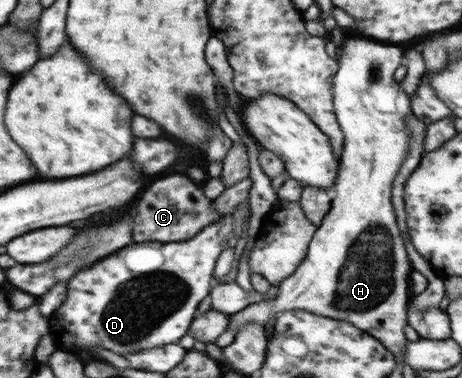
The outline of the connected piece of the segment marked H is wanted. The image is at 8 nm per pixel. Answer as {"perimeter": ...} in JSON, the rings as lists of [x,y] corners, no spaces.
{"perimeter":[[[349,37],[343,43],[343,53],[339,55],[340,72],[333,80],[332,93],[335,99],[337,121],[344,131],[344,147],[340,155],[338,176],[334,182],[335,197],[329,212],[318,225],[308,247],[308,255],[297,271],[283,280],[277,295],[271,300],[247,305],[242,311],[229,316],[229,329],[235,336],[245,325],[259,323],[267,325],[279,313],[290,310],[307,310],[309,313],[349,321],[357,329],[365,330],[378,338],[394,355],[403,357],[407,339],[403,329],[407,327],[407,303],[409,303],[409,273],[411,263],[405,253],[403,241],[395,221],[396,211],[391,207],[391,185],[405,165],[411,130],[407,128],[407,117],[411,117],[411,99],[402,89],[401,83],[393,78],[393,73],[404,63],[403,49],[389,53],[383,43]]]}

